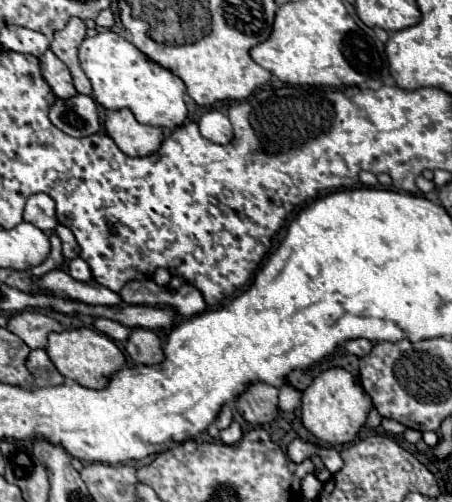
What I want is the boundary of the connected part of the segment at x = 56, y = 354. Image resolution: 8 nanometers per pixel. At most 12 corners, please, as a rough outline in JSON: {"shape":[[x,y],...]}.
{"shape":[[94,329],[50,333],[46,353],[66,379],[106,387],[126,361]]}

